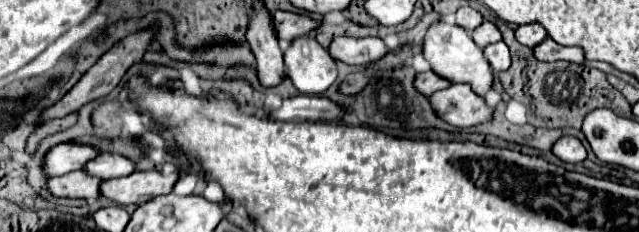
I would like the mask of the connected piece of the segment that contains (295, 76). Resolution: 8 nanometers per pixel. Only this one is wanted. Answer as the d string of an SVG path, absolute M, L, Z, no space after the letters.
M312 37L294 39L284 53L286 75L304 95L320 95L338 79L336 63Z

